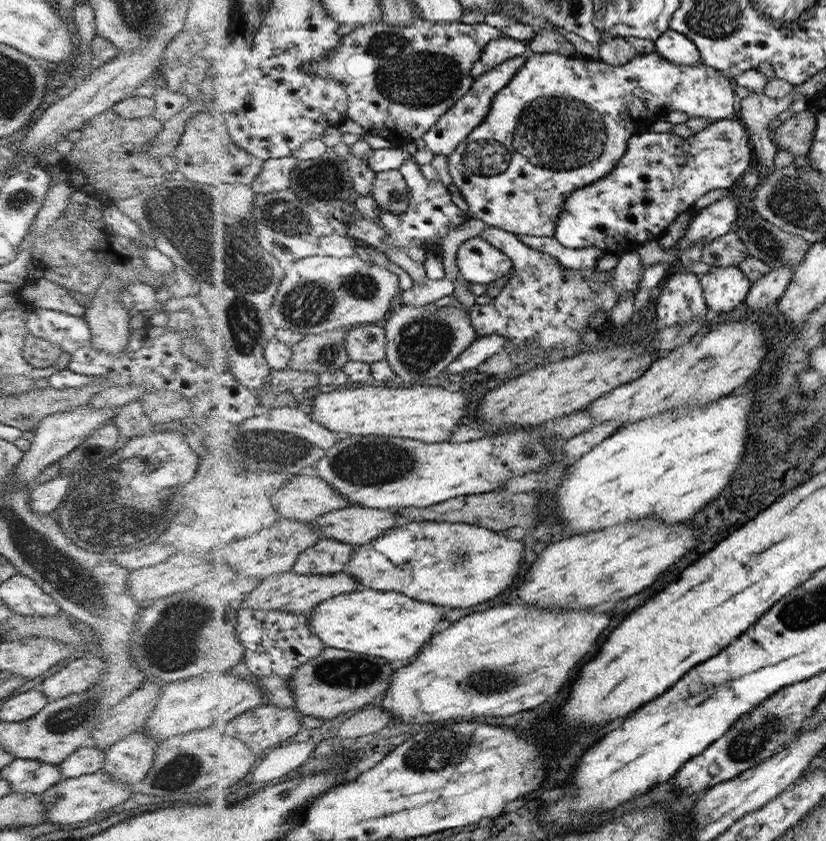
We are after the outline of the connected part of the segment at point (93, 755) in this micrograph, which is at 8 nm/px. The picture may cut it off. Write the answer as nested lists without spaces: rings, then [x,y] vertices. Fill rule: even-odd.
[[[89,743],[87,746],[78,747],[65,761],[59,764],[61,778],[74,778],[90,774],[102,769],[105,761],[105,751]]]

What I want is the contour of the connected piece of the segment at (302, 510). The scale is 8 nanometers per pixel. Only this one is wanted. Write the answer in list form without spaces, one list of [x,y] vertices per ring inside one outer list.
[[[292,475],[292,478],[274,495],[273,501],[281,518],[310,522],[329,512],[355,504],[327,480],[320,476],[308,475]]]

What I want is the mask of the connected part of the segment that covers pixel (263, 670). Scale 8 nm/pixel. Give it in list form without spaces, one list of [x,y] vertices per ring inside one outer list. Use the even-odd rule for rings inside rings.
[[[241,609],[236,631],[239,640],[246,648],[243,668],[258,677],[269,677],[272,674],[290,677],[310,660],[318,659],[318,656],[328,650],[328,646],[312,632],[309,625],[310,617],[304,612]]]

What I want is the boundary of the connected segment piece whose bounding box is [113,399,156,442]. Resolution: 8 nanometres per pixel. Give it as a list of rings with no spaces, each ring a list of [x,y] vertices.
[[[139,399],[119,407],[113,420],[119,428],[123,442],[131,437],[147,434],[156,429],[144,413]]]

